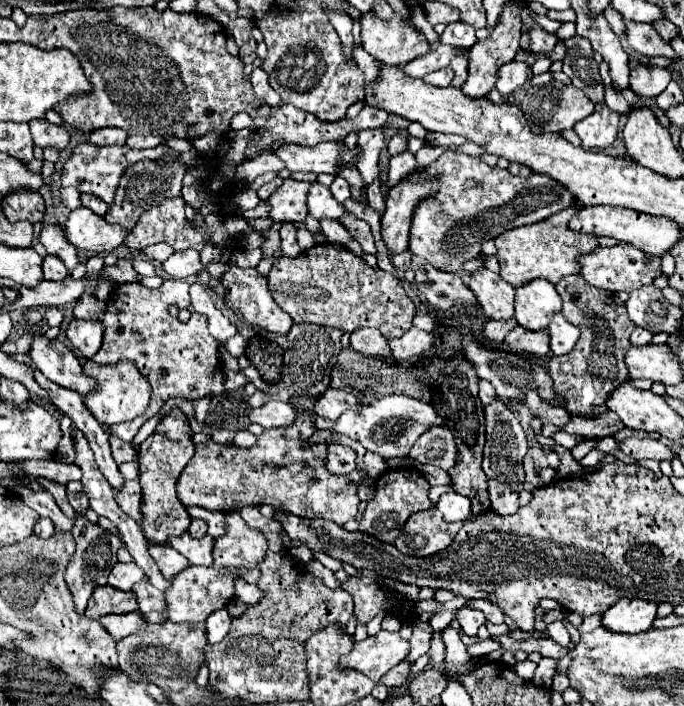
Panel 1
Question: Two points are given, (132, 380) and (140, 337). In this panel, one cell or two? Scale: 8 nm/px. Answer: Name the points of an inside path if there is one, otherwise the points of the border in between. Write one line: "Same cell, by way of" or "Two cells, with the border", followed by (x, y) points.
Two cells, with the border (91, 359), (93, 362), (102, 365), (118, 364), (124, 361), (134, 362), (141, 376), (149, 382), (152, 388), (149, 407), (142, 416), (107, 428)

